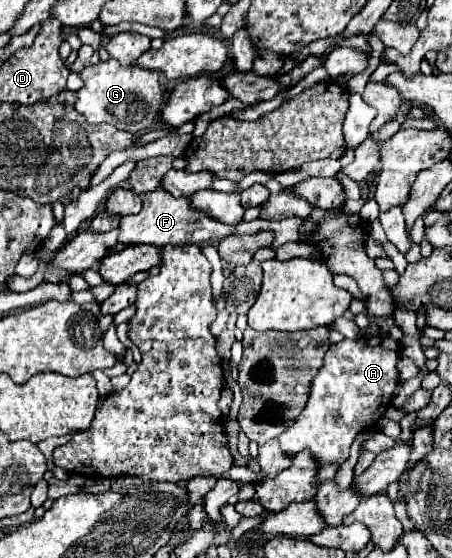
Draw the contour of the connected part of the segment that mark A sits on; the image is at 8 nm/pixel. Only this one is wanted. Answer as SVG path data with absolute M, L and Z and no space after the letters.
M361 335L359 339L343 339L333 343L325 355L325 363L311 383L311 393L305 409L295 423L279 435L279 445L287 455L311 449L313 457L323 463L343 463L349 457L349 447L357 433L377 425L391 405L399 371L397 359L401 345L391 335Z

